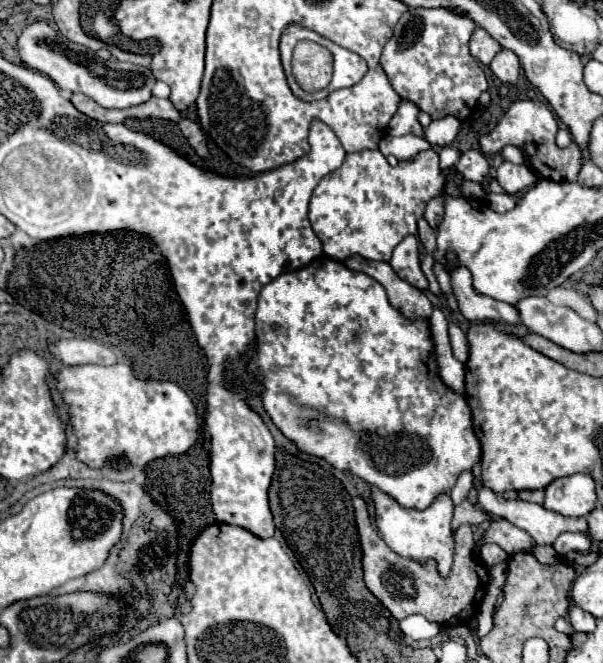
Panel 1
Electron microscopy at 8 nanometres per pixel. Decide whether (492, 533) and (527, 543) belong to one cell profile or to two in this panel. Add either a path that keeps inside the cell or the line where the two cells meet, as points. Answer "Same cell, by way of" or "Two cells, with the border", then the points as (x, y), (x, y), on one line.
Same cell, by way of (515, 543)

